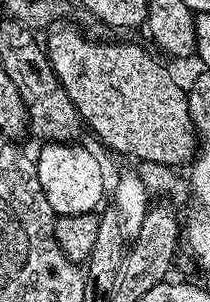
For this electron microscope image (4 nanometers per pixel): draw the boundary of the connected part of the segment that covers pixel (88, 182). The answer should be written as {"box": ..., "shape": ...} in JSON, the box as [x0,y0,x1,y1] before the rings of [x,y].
{"box":[36,141,108,215],"shape":[[[52,141],[41,146],[43,149],[36,153],[38,178],[40,187],[48,195],[48,203],[55,215],[80,215],[94,213],[102,201],[102,192],[107,192],[108,181],[102,174],[102,165],[98,157],[90,149],[85,149],[82,143],[67,143]]]}

